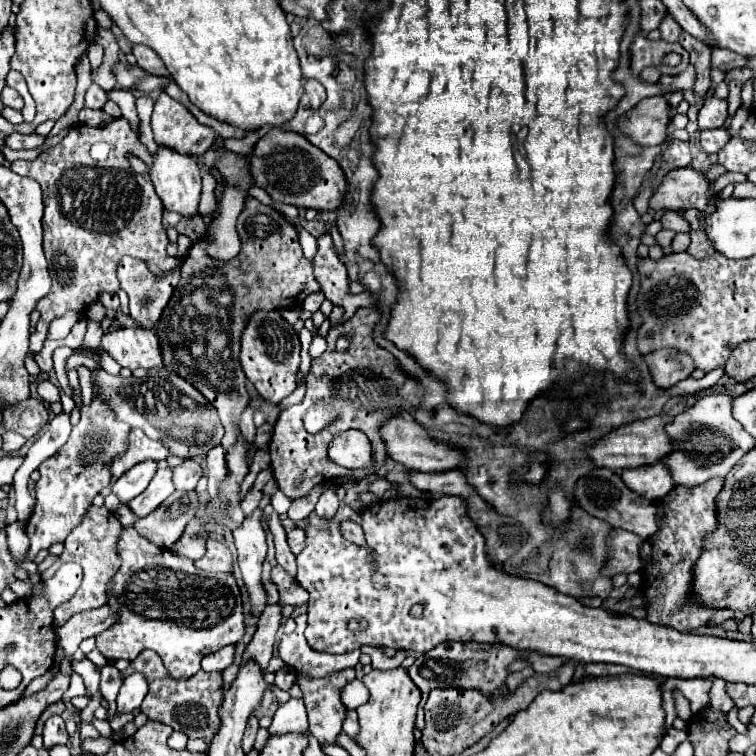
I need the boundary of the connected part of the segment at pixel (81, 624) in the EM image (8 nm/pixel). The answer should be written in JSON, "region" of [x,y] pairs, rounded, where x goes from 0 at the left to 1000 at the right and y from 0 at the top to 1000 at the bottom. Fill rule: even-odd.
{"region":[[[136,800],[134,806],[120,806],[112,811],[97,813],[83,829],[75,832],[75,853],[86,858],[86,872],[78,884],[91,894],[97,890],[91,869],[104,858],[104,851],[115,843],[128,843],[139,832],[144,832],[155,821],[155,811],[147,808],[144,800]]]}

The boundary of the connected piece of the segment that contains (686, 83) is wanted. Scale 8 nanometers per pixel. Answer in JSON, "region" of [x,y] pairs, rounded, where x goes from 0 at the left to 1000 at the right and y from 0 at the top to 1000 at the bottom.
{"region":[[[911,86],[901,99],[896,101],[876,101],[868,110],[873,118],[901,118],[901,120],[914,120],[917,112],[919,112],[919,104],[922,104],[922,97],[919,97],[919,89]]]}

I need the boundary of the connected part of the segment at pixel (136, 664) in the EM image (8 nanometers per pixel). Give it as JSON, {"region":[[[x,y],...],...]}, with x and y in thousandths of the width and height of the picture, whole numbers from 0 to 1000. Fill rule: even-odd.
{"region":[[[189,861],[176,877],[176,885],[189,890],[197,903],[197,917],[187,930],[187,940],[200,954],[213,954],[231,967],[242,967],[253,978],[269,978],[271,983],[282,980],[282,972],[287,972],[287,962],[292,956],[290,951],[290,935],[295,925],[295,898],[292,890],[274,890],[263,888],[253,898],[224,898],[224,890],[218,888],[218,880],[213,869],[205,861]]]}

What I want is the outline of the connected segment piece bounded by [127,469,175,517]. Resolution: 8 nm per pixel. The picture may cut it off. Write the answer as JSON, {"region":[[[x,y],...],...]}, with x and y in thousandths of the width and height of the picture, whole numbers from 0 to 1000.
{"region":[[[210,620],[205,626],[202,636],[197,639],[194,649],[189,649],[184,657],[171,663],[168,668],[173,671],[179,684],[192,684],[202,673],[208,673],[229,649],[231,649],[231,644],[229,644],[229,634],[226,634],[226,620]]]}

